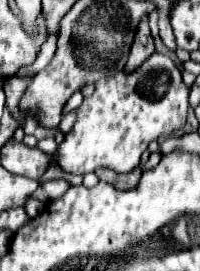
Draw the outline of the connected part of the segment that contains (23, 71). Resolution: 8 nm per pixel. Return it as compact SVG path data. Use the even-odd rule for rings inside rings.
M59 30L55 31L51 36L41 46L41 50L36 58L36 60L29 66L23 67L20 69L16 77L22 78L28 73L37 73L43 70L47 64L51 61L55 51L56 51L56 42Z

